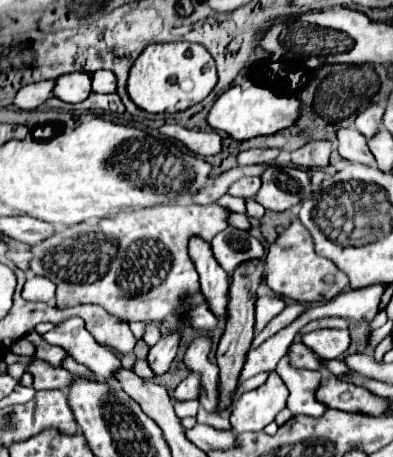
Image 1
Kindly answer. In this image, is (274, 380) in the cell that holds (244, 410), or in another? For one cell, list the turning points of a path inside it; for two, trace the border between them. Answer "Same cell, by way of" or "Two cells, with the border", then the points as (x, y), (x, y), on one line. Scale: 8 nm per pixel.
Same cell, by way of (263, 400)

